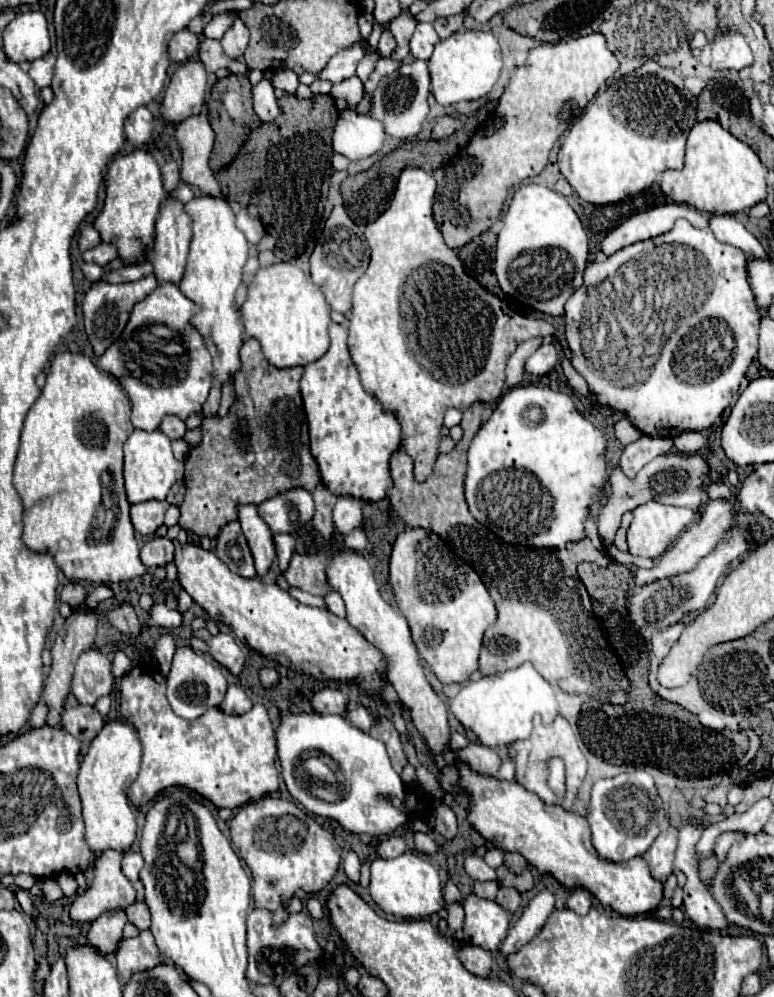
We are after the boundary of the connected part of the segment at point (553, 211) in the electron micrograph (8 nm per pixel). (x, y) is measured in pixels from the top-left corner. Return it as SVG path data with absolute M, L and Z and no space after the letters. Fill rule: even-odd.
M538 184L520 186L508 204L502 230L498 232L494 272L502 292L538 312L562 316L566 300L582 286L586 260L588 236L566 198ZM550 248L558 248L558 254L544 254Z

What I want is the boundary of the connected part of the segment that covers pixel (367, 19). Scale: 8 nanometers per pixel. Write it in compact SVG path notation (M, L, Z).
M363 13L358 19L360 33L363 39L367 39L373 28L373 16L370 13Z

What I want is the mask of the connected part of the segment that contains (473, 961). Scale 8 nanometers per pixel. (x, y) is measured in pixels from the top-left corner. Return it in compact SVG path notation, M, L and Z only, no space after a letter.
M462 944L458 948L458 958L464 964L464 968L476 976L488 976L492 968L492 956L488 950L474 946L474 944Z

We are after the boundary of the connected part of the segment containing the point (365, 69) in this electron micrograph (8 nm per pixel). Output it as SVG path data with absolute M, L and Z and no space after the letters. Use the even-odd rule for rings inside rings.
M368 52L364 58L362 58L362 62L358 64L358 70L356 70L356 76L360 78L360 80L366 80L368 76L370 76L370 72L374 70L374 64L380 60L380 56L378 54L372 54L372 52Z

